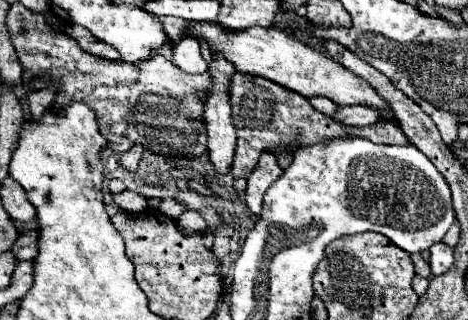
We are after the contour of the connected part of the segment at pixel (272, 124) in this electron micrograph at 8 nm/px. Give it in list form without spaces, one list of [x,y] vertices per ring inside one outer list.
[[[235,72],[229,84],[229,100],[233,112],[239,108],[239,126],[237,126],[237,156],[235,166],[231,168],[233,178],[249,178],[253,168],[259,162],[259,156],[263,152],[273,152],[277,156],[277,162],[283,170],[293,162],[295,152],[289,150],[289,146],[295,142],[297,148],[301,146],[313,146],[315,142],[331,140],[331,138],[367,138],[379,144],[411,144],[409,138],[403,134],[397,120],[383,120],[377,124],[371,124],[369,128],[357,128],[357,126],[345,126],[331,116],[319,114],[305,96],[283,88],[271,80],[259,78],[259,76],[245,76]]]

